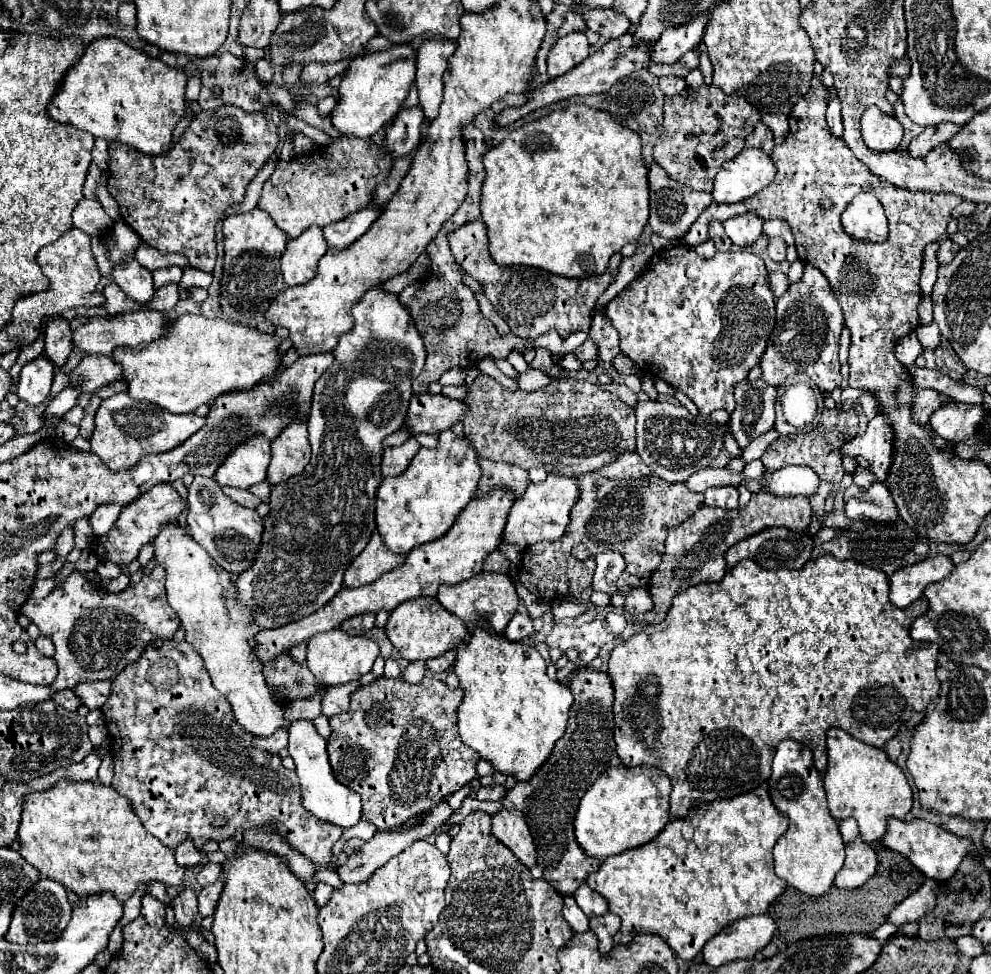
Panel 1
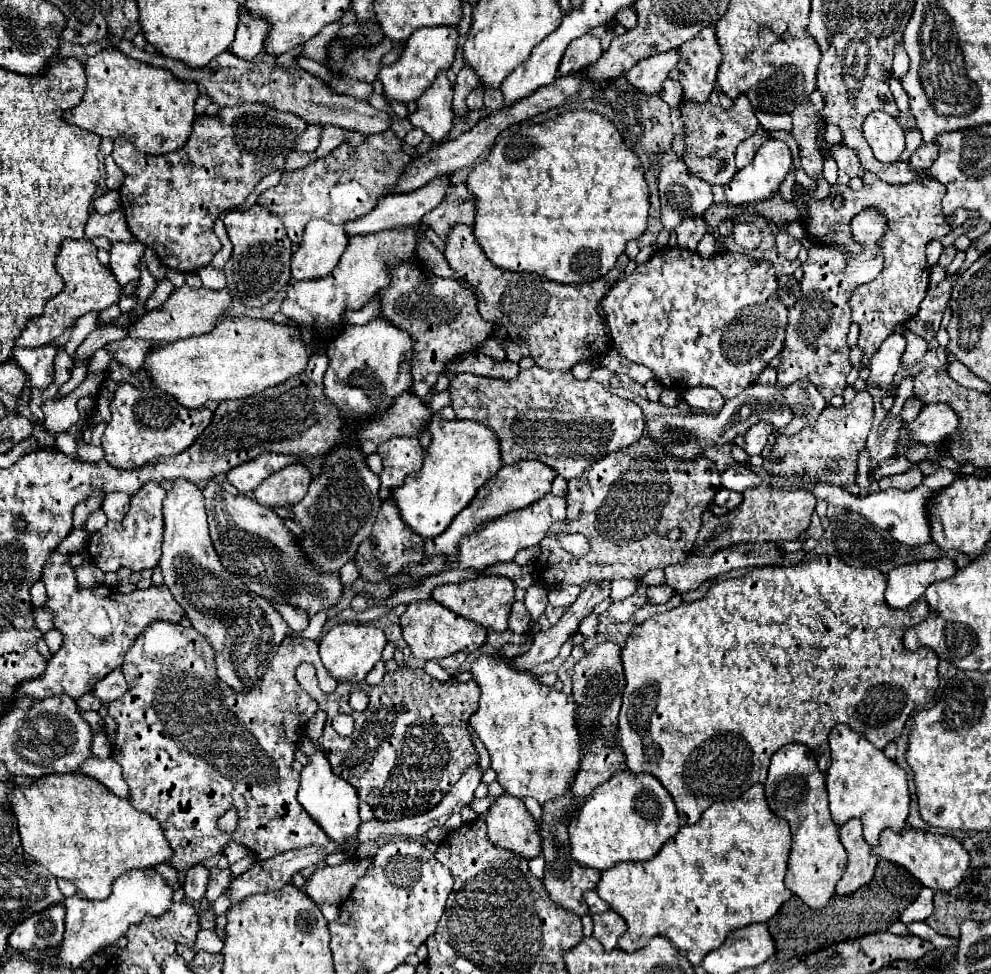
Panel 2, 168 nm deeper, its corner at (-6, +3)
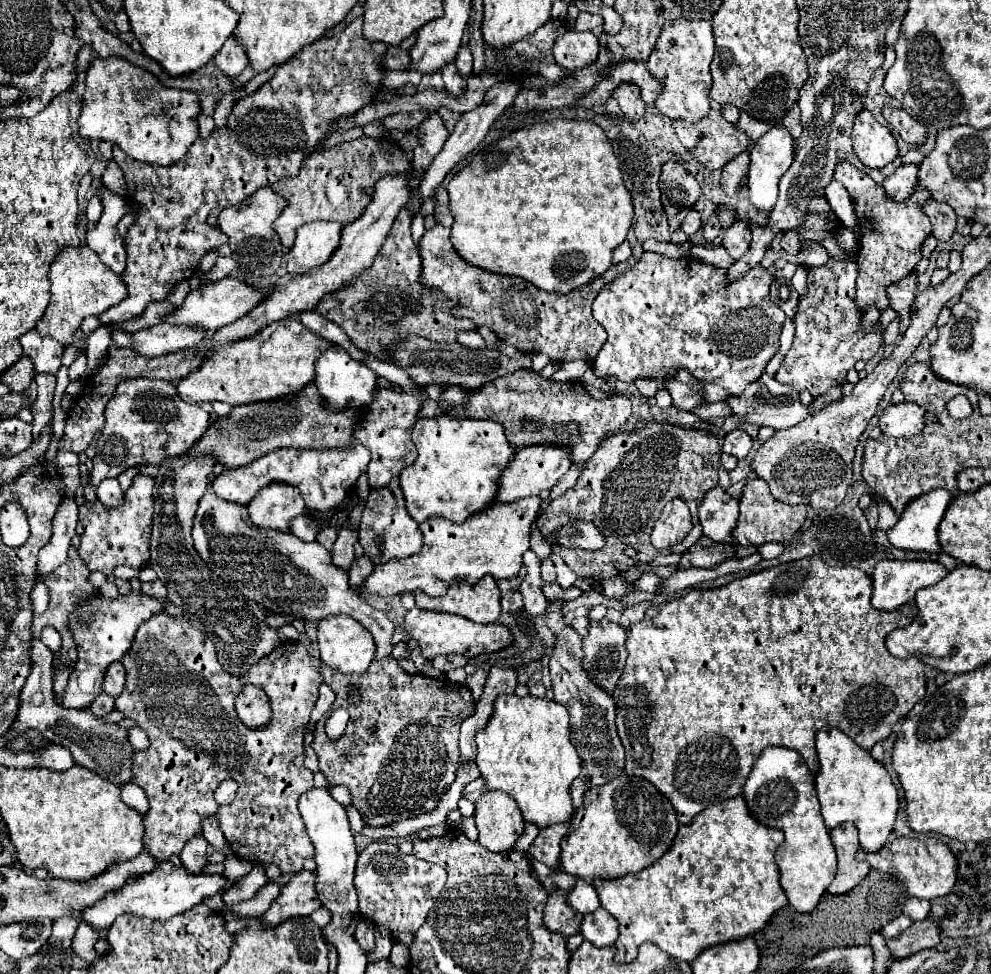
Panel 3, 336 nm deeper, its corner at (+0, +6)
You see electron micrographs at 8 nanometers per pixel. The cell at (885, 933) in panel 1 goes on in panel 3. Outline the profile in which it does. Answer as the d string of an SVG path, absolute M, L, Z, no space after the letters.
M909 897L903 905L903 915L911 917L913 921L925 921L929 915L929 901L925 899L917 899L917 897Z

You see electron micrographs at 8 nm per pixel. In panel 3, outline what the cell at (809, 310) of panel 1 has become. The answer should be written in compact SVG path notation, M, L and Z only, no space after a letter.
M843 227L835 239L843 249L845 259L839 261L829 257L827 265L807 269L807 293L799 299L791 319L795 325L795 339L779 371L775 373L779 383L785 383L793 389L807 389L813 397L819 397L831 387L841 385L847 371L859 359L871 359L881 347L881 333L877 331L877 325L861 329L861 313L855 309L855 281L859 275L857 237L853 229Z

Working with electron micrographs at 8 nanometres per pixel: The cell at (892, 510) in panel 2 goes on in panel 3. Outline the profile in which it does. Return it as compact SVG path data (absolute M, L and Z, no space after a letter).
M931 489L925 495L911 499L895 527L887 533L887 539L897 549L911 551L941 551L937 539L937 527L941 517L951 501L951 493L947 489Z

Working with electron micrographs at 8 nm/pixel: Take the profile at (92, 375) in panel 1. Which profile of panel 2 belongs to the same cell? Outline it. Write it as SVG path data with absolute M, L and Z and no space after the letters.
M127 336L123 340L107 344L107 348L115 356L115 360L123 362L131 370L139 370L145 362L145 356L155 348L155 344L149 340L147 342L145 340L133 340L131 336Z

